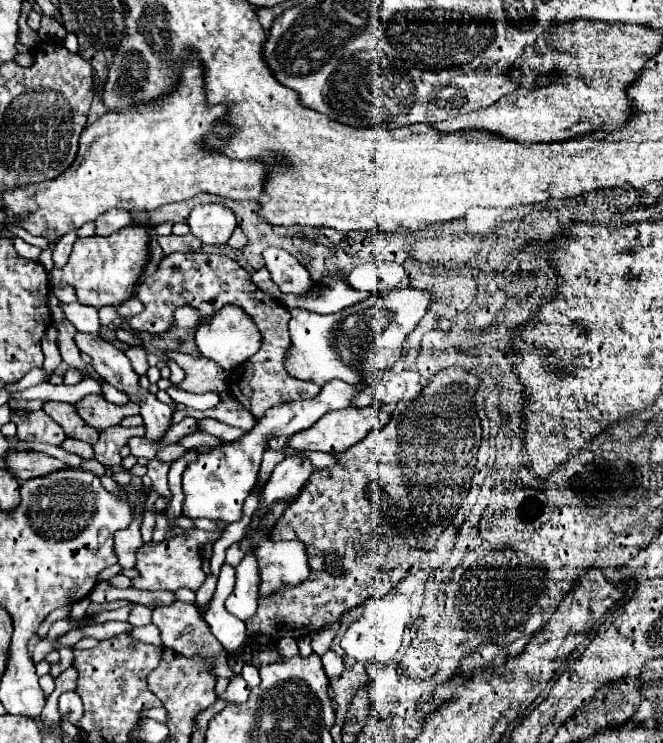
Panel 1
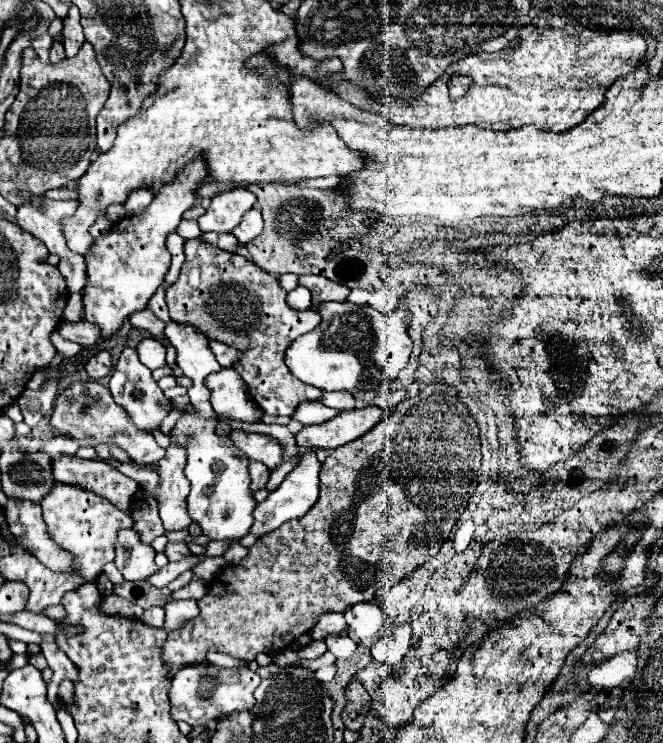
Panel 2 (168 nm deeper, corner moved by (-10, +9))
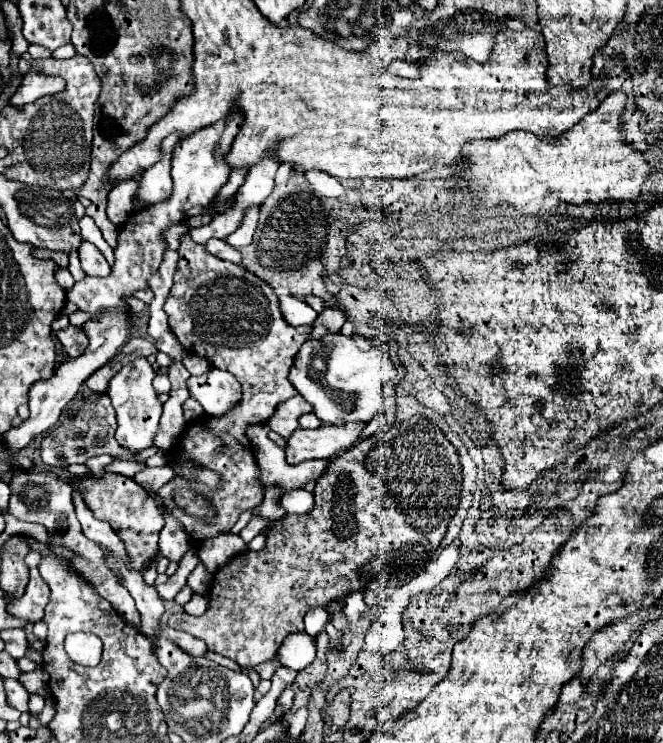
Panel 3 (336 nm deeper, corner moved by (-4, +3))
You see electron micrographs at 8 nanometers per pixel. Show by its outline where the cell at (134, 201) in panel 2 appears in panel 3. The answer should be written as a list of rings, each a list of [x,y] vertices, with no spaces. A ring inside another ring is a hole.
[[[170,134],[168,138],[164,138],[162,160],[156,162],[152,168],[148,168],[138,180],[136,200],[140,204],[150,206],[162,200],[164,196],[170,196],[170,156],[172,156],[172,148],[176,146],[176,142],[178,142],[178,134]]]

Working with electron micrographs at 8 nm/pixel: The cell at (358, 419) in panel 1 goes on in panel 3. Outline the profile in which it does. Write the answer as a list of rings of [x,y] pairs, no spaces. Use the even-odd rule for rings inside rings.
[[[352,422],[352,424],[324,424],[316,430],[298,428],[288,438],[286,444],[286,460],[290,464],[300,464],[306,460],[326,460],[334,458],[340,452],[350,450],[358,440],[366,422]]]

